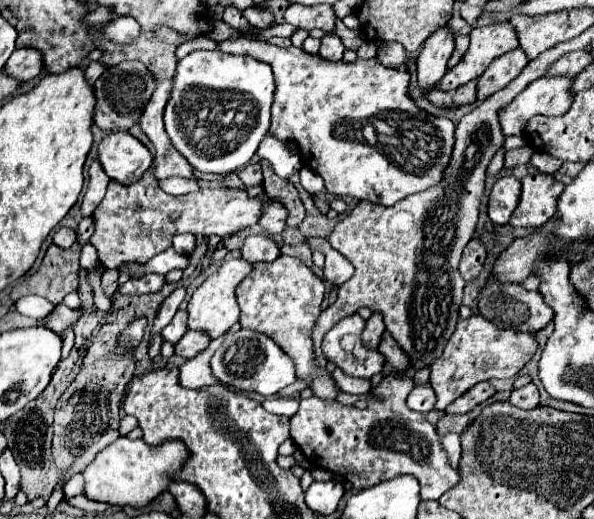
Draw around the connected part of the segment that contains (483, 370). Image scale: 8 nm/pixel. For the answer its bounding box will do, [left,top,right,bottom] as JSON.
[431,314,537,410]

